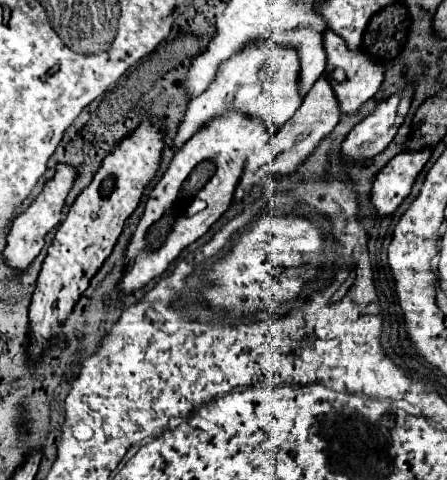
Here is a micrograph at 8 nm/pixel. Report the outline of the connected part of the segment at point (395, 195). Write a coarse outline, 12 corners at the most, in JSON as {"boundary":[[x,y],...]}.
{"boundary":[[431,148],[401,152],[371,184],[377,216],[389,216],[407,198]]}

